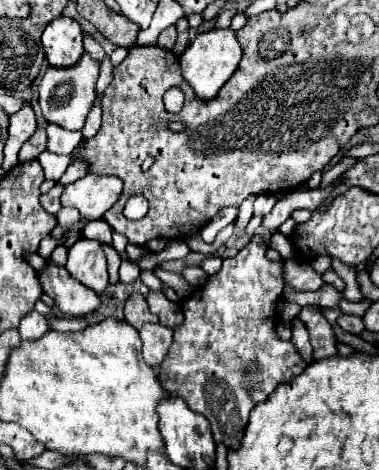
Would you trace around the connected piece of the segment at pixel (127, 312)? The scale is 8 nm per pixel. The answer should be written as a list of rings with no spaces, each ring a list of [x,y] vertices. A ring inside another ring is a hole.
[[[132,293],[132,295],[126,299],[126,305],[124,305],[124,321],[130,323],[136,331],[140,331],[142,325],[146,325],[146,323],[156,323],[158,317],[150,313],[148,303],[146,303],[146,299],[144,299],[140,293]]]

